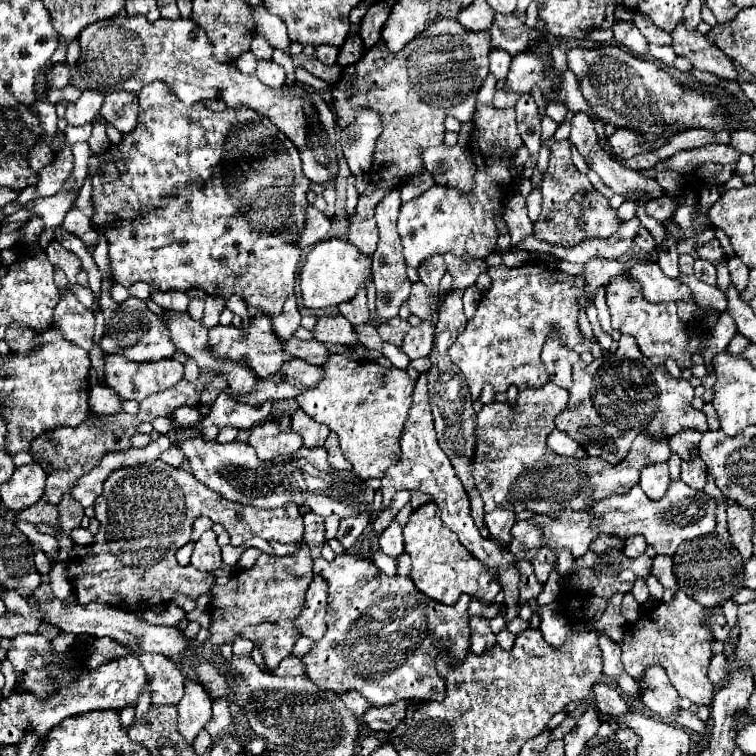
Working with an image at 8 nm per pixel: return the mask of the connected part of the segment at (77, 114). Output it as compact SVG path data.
M94 89L84 91L76 105L68 105L66 121L70 125L86 125L86 123L90 123L100 113L104 97L106 97L106 93L102 93L102 91L94 91Z

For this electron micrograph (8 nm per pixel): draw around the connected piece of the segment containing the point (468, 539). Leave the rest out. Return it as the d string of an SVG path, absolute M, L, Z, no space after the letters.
M420 375L416 381L416 389L414 389L414 401L410 407L410 415L406 419L406 427L402 433L402 457L400 461L388 469L388 473L382 477L382 493L384 493L384 509L390 505L392 495L400 489L408 489L408 491L422 491L426 495L430 495L440 511L442 511L442 523L452 529L460 543L482 563L486 563L490 569L494 569L494 575L500 579L502 591L504 591L504 605L508 607L508 619L514 619L518 615L518 569L516 569L516 561L512 561L512 555L496 541L492 539L484 539L472 517L470 517L470 501L468 495L450 463L450 459L446 457L446 453L438 447L436 441L436 431L434 431L434 421L432 421L432 411L430 411L430 403L428 403L428 389L426 389L426 375Z

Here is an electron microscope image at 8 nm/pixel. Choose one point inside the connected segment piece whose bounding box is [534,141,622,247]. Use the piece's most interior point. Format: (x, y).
(572, 210)

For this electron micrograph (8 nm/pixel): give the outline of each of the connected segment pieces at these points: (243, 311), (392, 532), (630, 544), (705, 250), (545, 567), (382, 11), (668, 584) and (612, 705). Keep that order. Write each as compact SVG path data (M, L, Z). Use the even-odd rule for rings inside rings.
M233 295L226 300L225 307L229 308L233 313L239 315L242 319L240 329L246 329L249 325L249 316L246 302L238 295Z
M392 521L392 525L380 535L380 551L390 557L400 557L400 553L404 553L402 527L396 521Z
M630 537L626 543L624 543L624 553L628 557L640 557L644 551L646 551L648 543L644 541L644 537Z
M712 239L712 241L704 243L702 247L696 247L696 253L698 253L698 257L700 257L700 259L712 261L714 265L718 265L718 263L722 261L722 257L724 257L724 251L722 251L722 247L720 247L718 239Z
M540 549L540 553L536 553L536 557L532 559L532 567L536 573L536 579L540 583L544 583L548 579L548 573L552 569L552 565L556 563L556 557L552 557L554 553L550 549Z
M376 3L362 17L358 33L364 37L364 49L370 49L372 45L380 41L380 31L382 31L384 21L388 19L388 11L390 7L386 3Z
M656 555L654 557L654 565L652 565L652 575L662 583L662 587L666 591L672 591L672 595L676 595L678 585L672 573L672 557L668 555Z
M596 683L594 693L600 713L608 713L608 717L624 717L624 713L632 713L632 707L616 689L604 683Z

